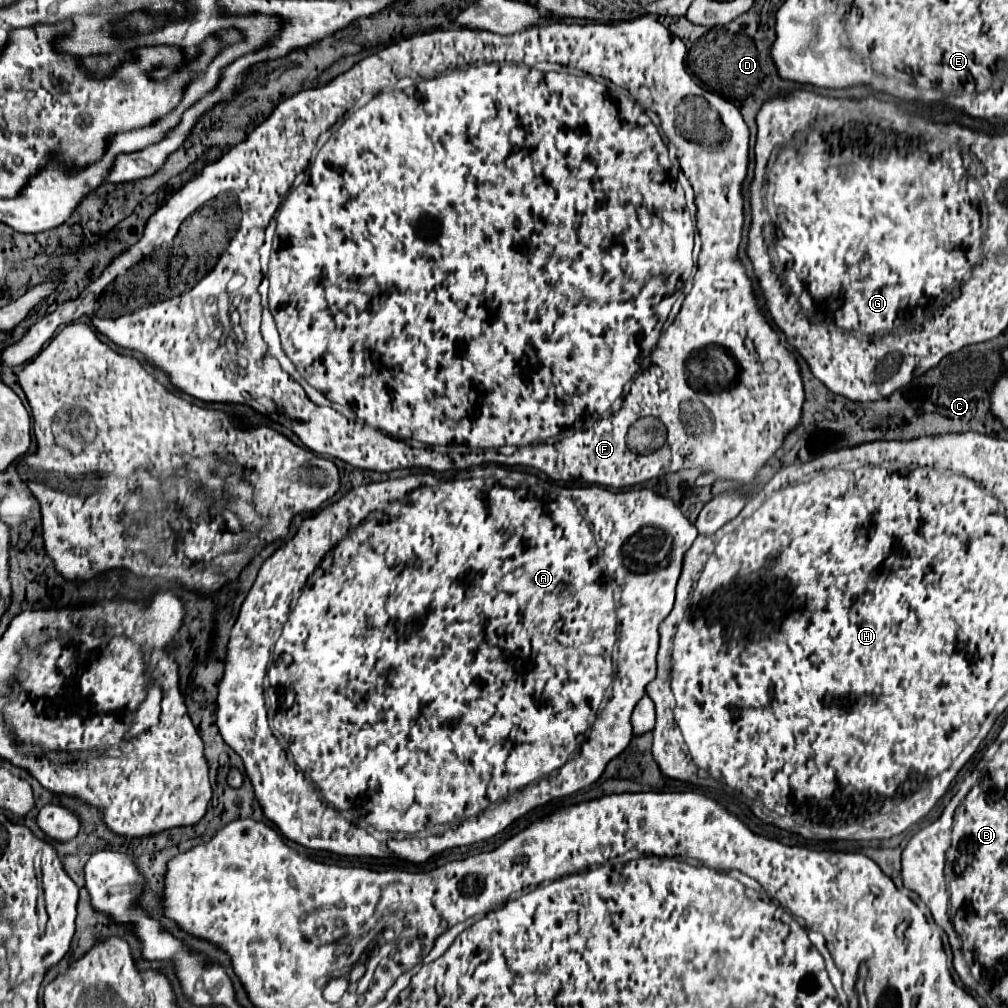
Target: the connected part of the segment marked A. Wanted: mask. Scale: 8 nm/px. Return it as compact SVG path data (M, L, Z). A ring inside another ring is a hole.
M484 466L484 468L478 468L478 470L484 472L484 474L488 474L488 476L482 476L480 474L480 478L474 476L474 478L454 478L454 480L442 480L442 482L439 482L437 475L425 473L409 475L406 478L389 478L382 482L374 482L374 484L364 484L364 486L352 488L338 502L332 502L324 510L316 512L314 516L304 518L302 524L298 526L296 534L284 546L280 546L270 558L266 558L266 562L262 564L262 568L258 572L258 578L256 578L252 590L248 592L248 596L246 596L246 600L244 600L244 604L240 608L238 620L236 620L236 624L232 628L232 634L230 634L228 658L226 658L226 672L224 672L224 678L220 682L220 690L218 690L218 728L220 728L220 734L222 734L224 742L242 758L246 776L250 778L250 784L254 788L256 802L260 804L264 816L270 822L274 822L278 826L278 830L288 840L292 840L296 844L302 844L306 848L328 850L328 852L334 852L334 854L340 854L340 856L358 856L358 858L360 856L374 856L374 858L396 856L396 858L402 858L402 860L410 860L414 864L422 864L428 858L432 858L434 854L440 854L440 852L444 852L448 848L470 846L470 844L488 840L488 838L496 836L498 832L502 832L506 826L510 826L514 820L518 820L524 814L528 814L530 810L534 810L538 806L544 806L544 804L548 804L552 800L566 798L566 796L570 796L570 794L574 794L574 792L578 792L578 790L594 784L602 776L606 764L612 758L616 758L618 754L622 754L626 750L626 746L630 744L630 740L632 740L630 716L632 716L632 710L638 704L638 700L644 696L646 684L656 678L656 652L658 652L658 640L660 640L660 636L658 636L658 624L672 610L672 604L674 604L674 588L676 588L676 582L678 582L680 572L682 572L684 554L686 554L686 550L692 546L692 542L698 536L696 526L682 514L682 510L670 498L664 498L664 496L660 496L660 494L656 494L652 490L646 490L646 488L621 492L597 485L589 485L582 488L564 488L564 486L558 486L556 482L552 482L546 474L522 474L522 476L514 476L512 478L512 470L504 470L500 466ZM644 526L656 526L656 528L662 528L662 530L670 530L670 534L674 534L674 546L676 548L672 548L670 562L664 568L648 568L646 564L642 564L642 566L636 568L636 562L634 562L636 556L632 556L632 546L628 548L628 542L630 542L630 534L636 534ZM264 676L268 678L268 684L266 684L266 702L264 702ZM610 686L612 686L612 696L606 702L606 706L600 708L600 704L602 704L602 700L606 696L606 690ZM434 826L444 826L444 832L442 834L430 834L430 832L426 832L428 828L434 828ZM396 834L406 834L406 838L398 840Z

